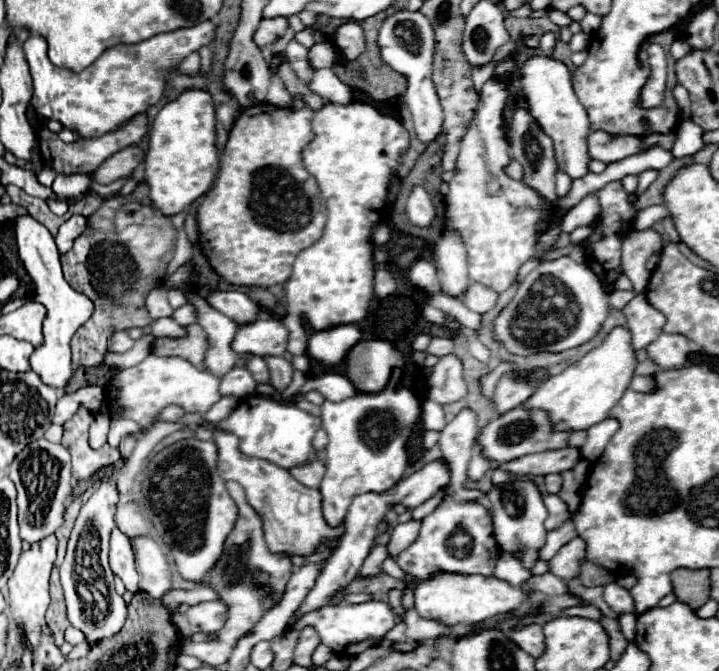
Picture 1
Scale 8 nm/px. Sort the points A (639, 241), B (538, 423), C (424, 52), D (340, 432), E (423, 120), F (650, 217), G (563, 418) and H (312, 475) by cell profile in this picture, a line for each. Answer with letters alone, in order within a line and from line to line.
A
B
C E
D
F
G
H

